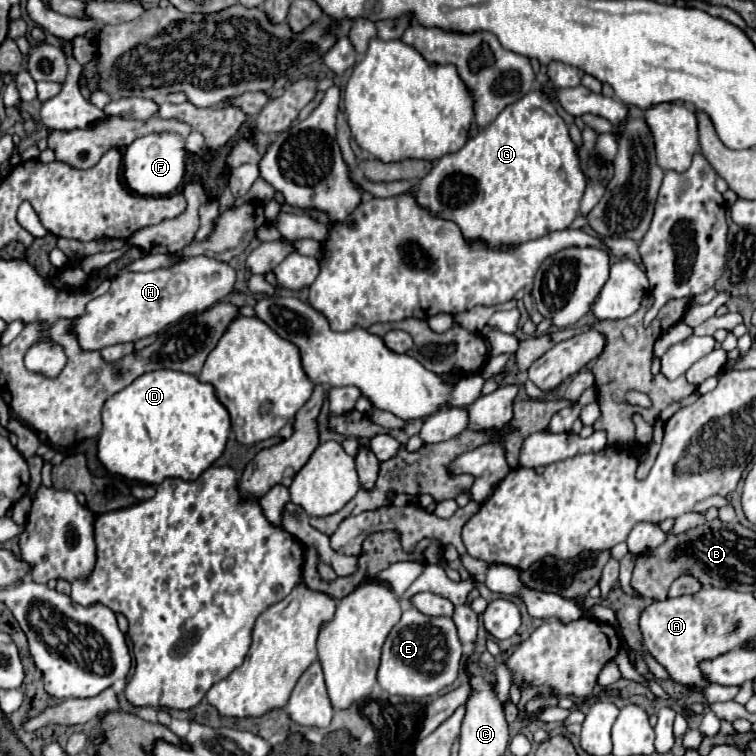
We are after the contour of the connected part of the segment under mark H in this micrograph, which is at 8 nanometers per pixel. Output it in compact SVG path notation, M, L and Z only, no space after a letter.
M205 256L183 258L173 268L159 268L151 272L121 272L117 278L111 280L109 292L91 300L87 304L85 314L75 318L75 332L77 332L79 344L83 350L101 350L111 344L129 342L129 340L135 342L139 338L151 336L159 332L161 328L181 320L187 314L195 314L195 312L203 312L211 308L213 304L217 304L219 300L223 300L227 294L233 292L235 280L237 280L237 272L227 262L219 262L219 260L205 258Z

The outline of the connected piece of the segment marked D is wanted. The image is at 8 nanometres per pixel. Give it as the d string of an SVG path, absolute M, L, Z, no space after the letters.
M155 370L111 396L103 406L97 456L111 474L151 486L167 478L197 480L223 454L231 422L211 384L177 370Z

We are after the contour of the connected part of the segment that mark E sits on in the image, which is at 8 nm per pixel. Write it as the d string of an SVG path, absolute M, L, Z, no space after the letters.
M409 606L383 644L377 682L383 690L397 696L437 696L457 678L457 672L461 668L461 656L463 646L457 638L457 628L451 618L431 618L421 614L415 606Z

